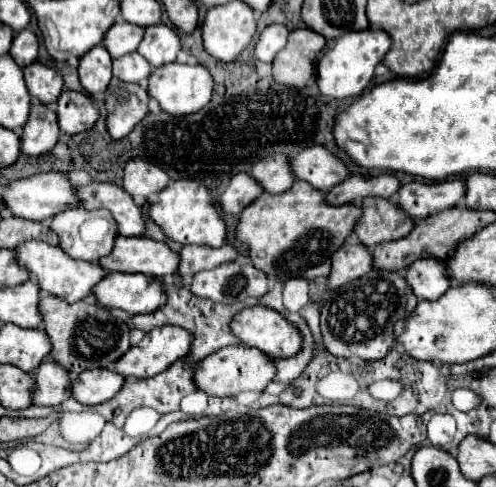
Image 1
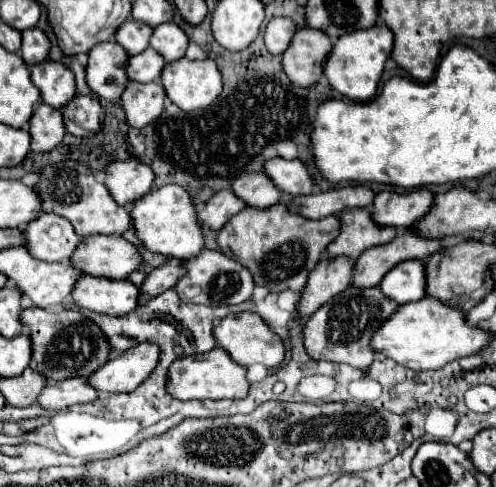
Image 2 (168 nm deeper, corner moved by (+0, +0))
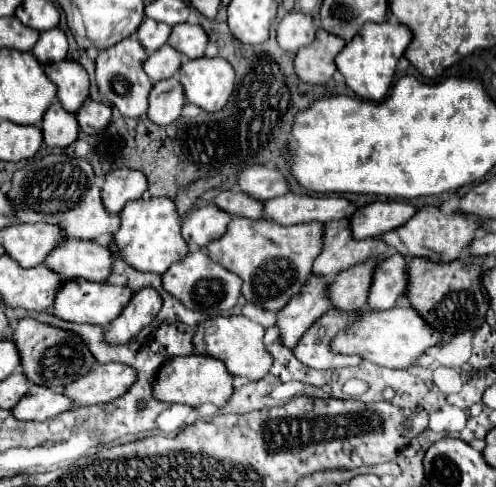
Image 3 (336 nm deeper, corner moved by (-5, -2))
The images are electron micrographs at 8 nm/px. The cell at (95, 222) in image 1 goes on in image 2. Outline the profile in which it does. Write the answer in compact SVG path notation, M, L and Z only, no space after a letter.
M47 212L27 226L29 252L45 262L69 262L83 238L59 214Z

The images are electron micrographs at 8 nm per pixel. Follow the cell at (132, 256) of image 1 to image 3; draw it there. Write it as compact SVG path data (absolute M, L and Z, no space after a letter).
M68 238L60 242L52 254L48 254L42 262L52 272L60 274L60 278L84 278L92 282L102 282L110 274L112 256L108 248L98 242L80 242Z

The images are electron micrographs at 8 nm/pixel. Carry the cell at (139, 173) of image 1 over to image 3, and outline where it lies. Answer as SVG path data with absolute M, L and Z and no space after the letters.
M118 168L108 172L102 186L102 202L106 212L120 214L124 204L130 200L140 200L146 188L146 176L138 170Z

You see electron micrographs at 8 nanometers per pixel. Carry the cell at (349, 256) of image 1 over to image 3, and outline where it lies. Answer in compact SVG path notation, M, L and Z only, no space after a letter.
M314 278L302 286L302 290L276 314L276 328L280 330L282 346L294 346L300 340L300 334L308 330L324 310L328 310L328 296L324 294L324 278Z

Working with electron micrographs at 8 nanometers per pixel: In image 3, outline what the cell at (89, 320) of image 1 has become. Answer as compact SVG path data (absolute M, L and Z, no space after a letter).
M24 318L14 328L14 342L20 352L20 366L30 384L48 386L52 390L62 390L68 382L82 378L94 364L90 350L68 330L60 330L48 324L40 324L32 318Z

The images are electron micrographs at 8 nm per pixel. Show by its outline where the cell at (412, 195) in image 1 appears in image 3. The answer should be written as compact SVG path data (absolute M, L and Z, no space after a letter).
M372 202L350 216L352 238L378 238L380 234L408 222L414 212L416 208L406 202Z

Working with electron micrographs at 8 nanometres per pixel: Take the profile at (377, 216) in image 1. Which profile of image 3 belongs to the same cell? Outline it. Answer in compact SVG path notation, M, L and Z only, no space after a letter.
M348 218L324 224L324 246L312 264L312 274L334 278L336 274L384 254L388 246L378 238L356 242L348 234Z

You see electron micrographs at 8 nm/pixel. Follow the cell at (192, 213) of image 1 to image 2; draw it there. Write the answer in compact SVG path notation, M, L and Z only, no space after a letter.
M167 184L163 188L151 190L139 202L135 202L135 208L131 210L131 218L135 224L137 236L153 252L165 254L167 258L177 256L177 258L189 260L191 256L199 256L199 252L205 250L203 226L199 226L195 204L189 192L179 184Z

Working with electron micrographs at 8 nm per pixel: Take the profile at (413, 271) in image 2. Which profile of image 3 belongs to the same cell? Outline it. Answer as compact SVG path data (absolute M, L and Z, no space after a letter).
M394 252L380 260L374 268L368 292L368 306L372 310L394 308L396 302L404 296L404 286L408 286L406 260Z

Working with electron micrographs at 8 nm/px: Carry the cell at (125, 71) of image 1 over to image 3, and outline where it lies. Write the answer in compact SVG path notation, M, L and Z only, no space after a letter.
M164 44L160 50L148 56L142 68L152 82L160 82L174 76L180 70L182 62L184 62L184 56L178 50L174 50L170 44Z

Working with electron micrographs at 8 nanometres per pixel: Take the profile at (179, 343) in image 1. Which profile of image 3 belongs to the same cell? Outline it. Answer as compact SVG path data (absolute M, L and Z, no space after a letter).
M100 364L84 378L64 386L62 394L72 400L72 408L106 404L120 398L136 380L136 372L124 364Z

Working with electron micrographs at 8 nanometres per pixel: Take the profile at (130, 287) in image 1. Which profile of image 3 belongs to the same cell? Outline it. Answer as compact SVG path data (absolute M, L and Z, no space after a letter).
M70 280L60 286L54 298L54 316L74 324L96 324L108 326L114 318L120 316L124 306L130 302L132 290L128 286L112 286L102 282L88 282L88 280Z

